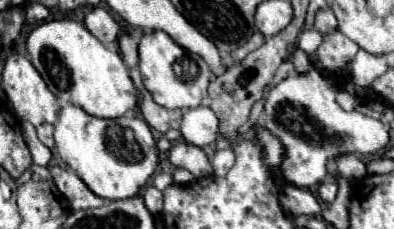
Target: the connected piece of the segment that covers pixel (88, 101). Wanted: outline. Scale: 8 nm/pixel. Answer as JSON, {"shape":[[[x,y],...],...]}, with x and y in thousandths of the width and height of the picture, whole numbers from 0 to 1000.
{"shape":[[[183,83],[112,92],[96,118],[86,118],[76,135],[76,153],[66,162],[66,214],[71,214],[71,240],[76,240],[76,275],[91,293],[91,310],[117,354],[122,389],[152,441],[188,450],[188,459],[208,467],[218,493],[228,493],[239,511],[269,511],[269,520],[310,511],[320,485],[345,467],[345,441],[350,441],[345,432],[345,389],[340,389],[340,362],[325,328],[325,301],[320,301],[305,231],[264,205],[208,100],[183,92]]]}

